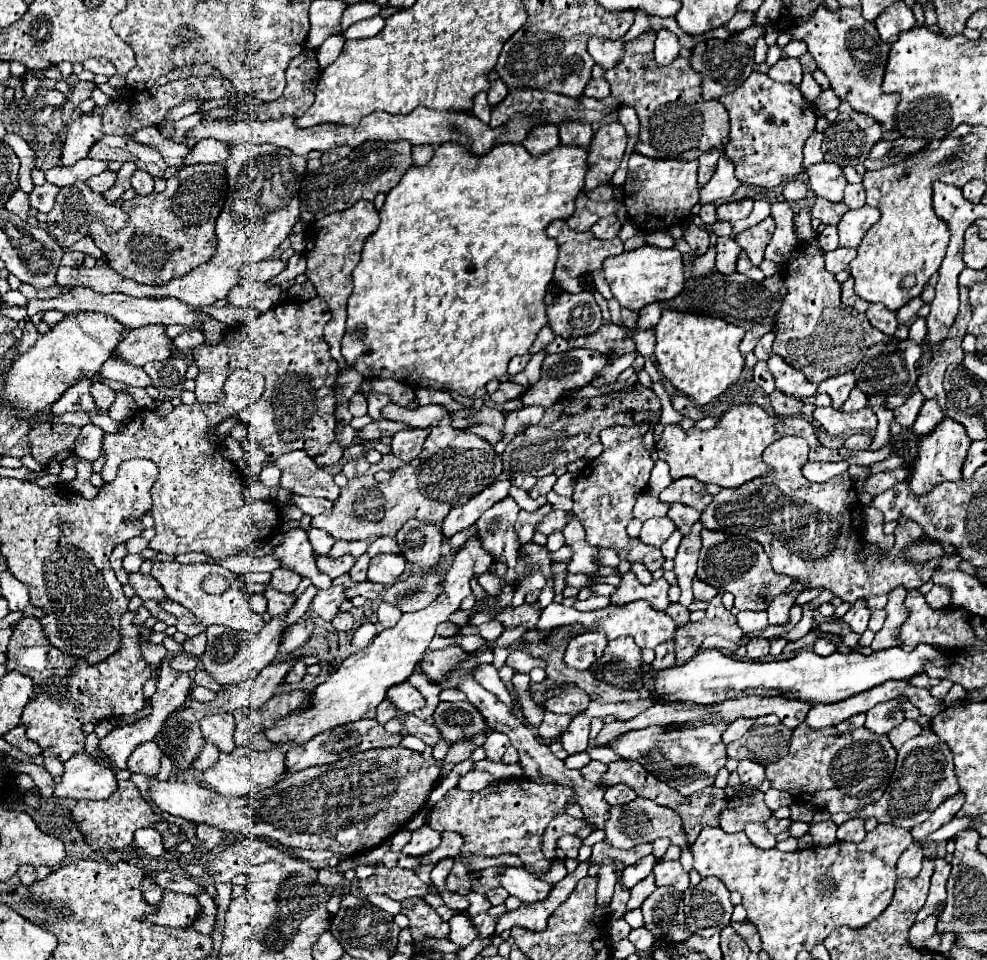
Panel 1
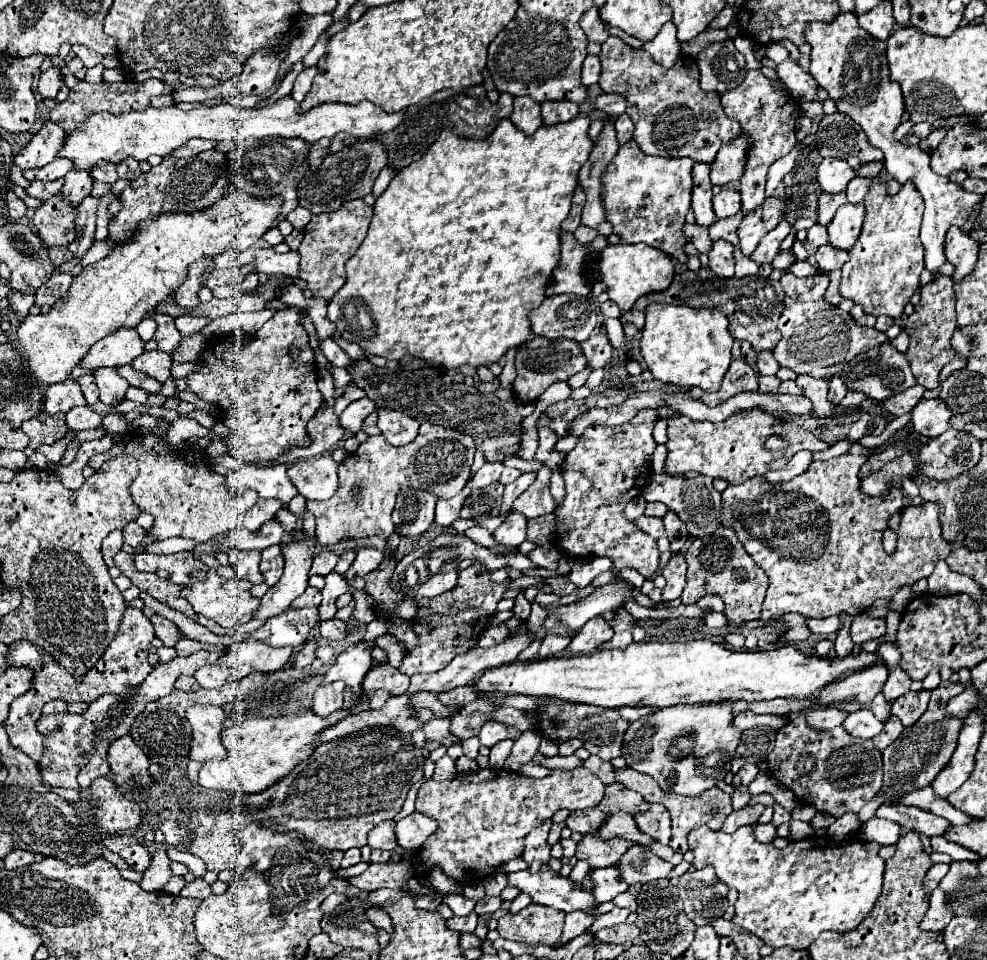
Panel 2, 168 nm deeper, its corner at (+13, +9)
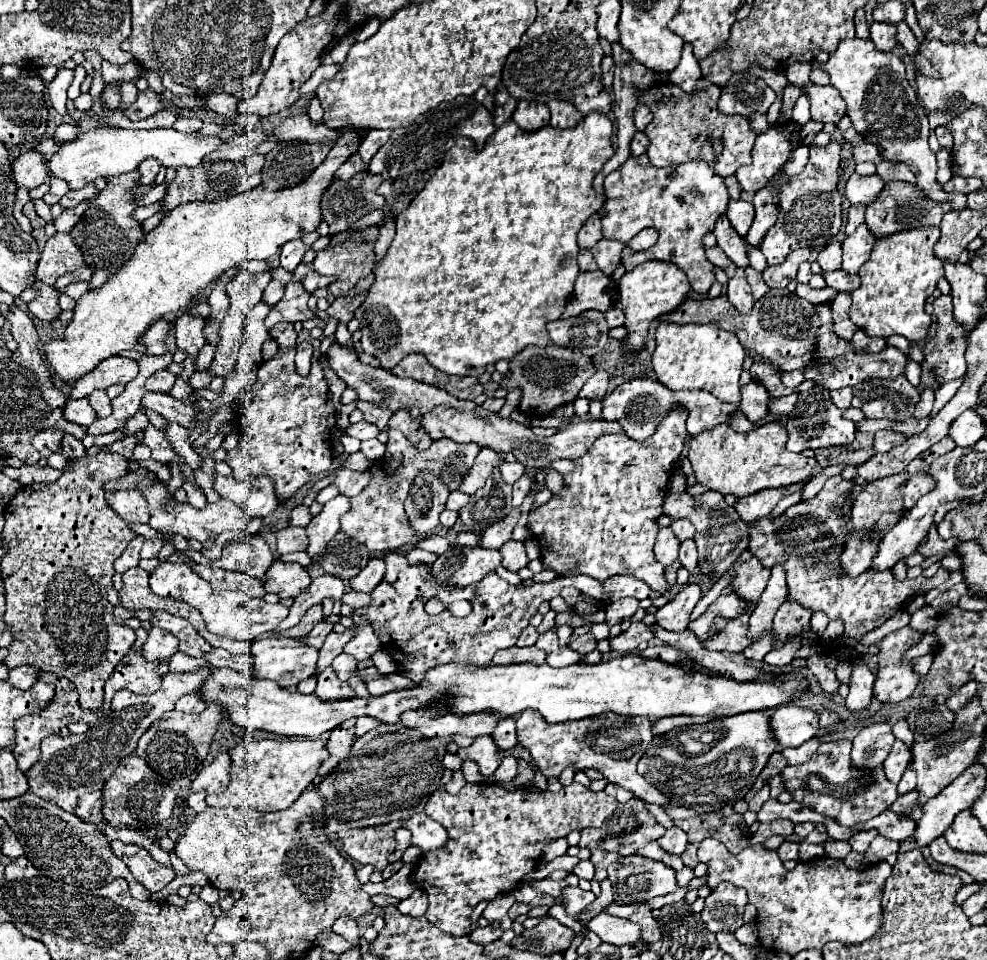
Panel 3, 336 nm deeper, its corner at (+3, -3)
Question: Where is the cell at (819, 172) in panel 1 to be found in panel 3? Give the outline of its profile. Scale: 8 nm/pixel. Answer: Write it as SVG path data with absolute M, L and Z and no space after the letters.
M851 174L845 184L845 196L851 204L869 204L883 190L883 186L885 182L877 174L873 176Z

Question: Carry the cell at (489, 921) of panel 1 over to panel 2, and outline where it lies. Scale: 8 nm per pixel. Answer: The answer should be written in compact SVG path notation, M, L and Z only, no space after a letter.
M485 896L485 898L481 898L479 902L477 902L477 906L475 906L475 912L479 914L479 916L483 916L483 914L493 914L493 912L497 912L499 908L501 908L501 896Z

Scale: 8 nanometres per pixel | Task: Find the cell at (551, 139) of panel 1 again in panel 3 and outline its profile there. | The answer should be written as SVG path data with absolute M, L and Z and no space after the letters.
M519 102L513 114L513 122L525 132L541 130L545 124L549 124L549 108L539 102Z

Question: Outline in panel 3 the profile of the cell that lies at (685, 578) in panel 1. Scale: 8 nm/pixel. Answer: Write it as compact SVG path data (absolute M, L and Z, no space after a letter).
M685 584L673 600L669 600L663 608L657 610L655 618L657 618L657 624L665 630L675 630L675 632L681 632L687 628L687 622L689 622L689 614L691 610L695 608L695 604L699 602L701 598L701 588L699 584Z

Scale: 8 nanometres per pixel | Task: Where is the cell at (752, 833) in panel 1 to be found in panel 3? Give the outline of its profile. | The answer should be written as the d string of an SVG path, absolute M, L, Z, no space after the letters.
M785 840L779 848L777 848L777 852L779 852L779 858L785 862L785 860L799 860L799 852L797 852L797 844L795 842L789 842L789 840Z

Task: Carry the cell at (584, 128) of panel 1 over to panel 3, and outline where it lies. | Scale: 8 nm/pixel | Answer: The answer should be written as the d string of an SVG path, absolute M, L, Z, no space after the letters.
M551 100L547 106L551 110L551 126L553 128L575 128L583 118L583 114L579 114L575 110L575 106L571 106L569 102Z

